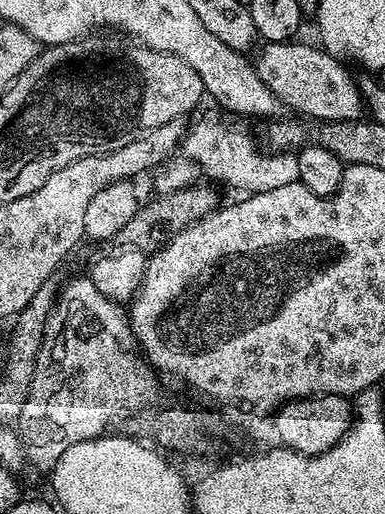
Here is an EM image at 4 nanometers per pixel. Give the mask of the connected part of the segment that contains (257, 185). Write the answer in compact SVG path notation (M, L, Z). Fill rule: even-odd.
M208 115L202 118L193 127L191 124L181 143L181 152L183 158L193 162L201 174L207 174L216 181L223 180L226 184L244 191L242 193L256 194L258 192L269 192L292 181L292 159L289 154L267 153L268 155L266 155L258 151L253 137L244 126L228 123L216 115Z

